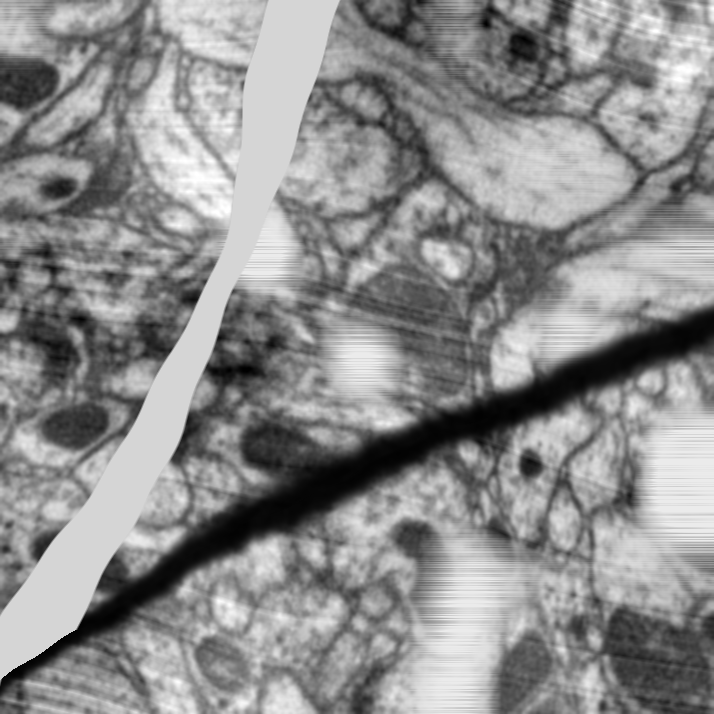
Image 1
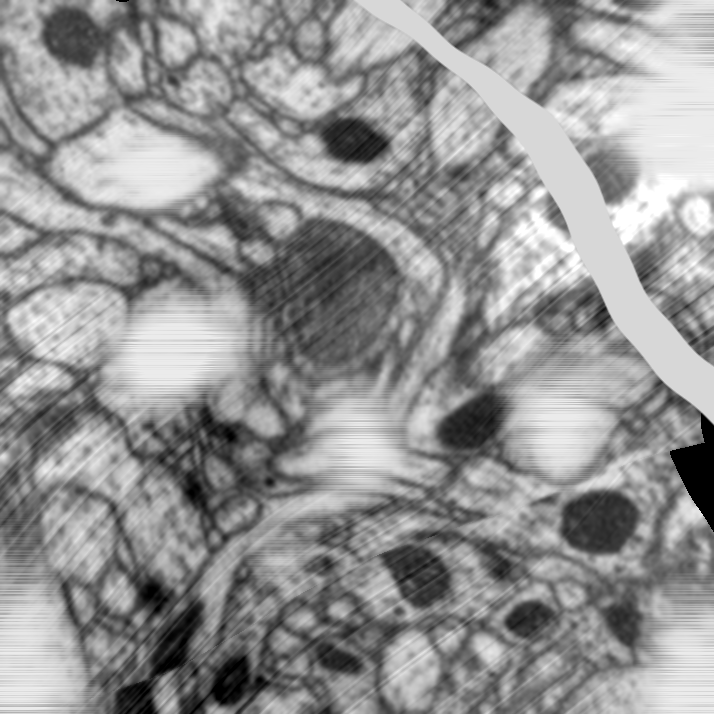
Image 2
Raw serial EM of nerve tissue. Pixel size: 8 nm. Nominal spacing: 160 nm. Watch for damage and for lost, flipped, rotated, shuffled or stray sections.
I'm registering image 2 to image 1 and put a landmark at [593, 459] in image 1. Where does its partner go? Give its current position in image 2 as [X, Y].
[63, 501]

